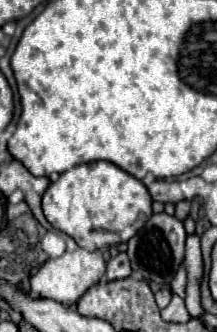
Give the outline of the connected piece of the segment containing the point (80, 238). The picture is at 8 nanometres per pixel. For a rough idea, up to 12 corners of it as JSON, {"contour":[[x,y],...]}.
{"contour":[[110,161],[62,173],[42,209],[82,249],[126,243],[152,217]]}

